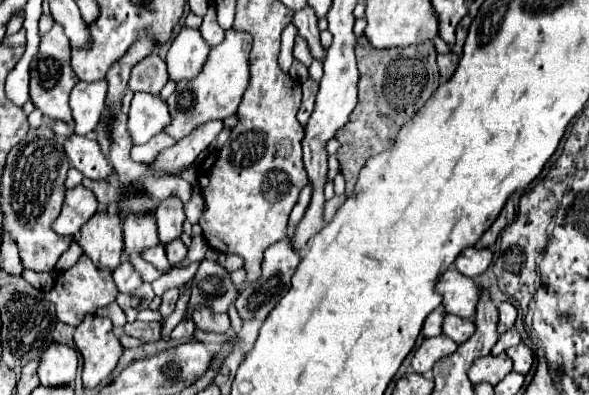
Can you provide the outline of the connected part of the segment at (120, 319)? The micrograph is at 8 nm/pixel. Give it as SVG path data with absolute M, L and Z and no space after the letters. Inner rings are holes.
M112 303L112 305L108 305L108 307L98 309L96 315L100 315L100 317L110 317L112 323L114 323L114 327L124 327L124 325L126 325L126 315L124 315L124 311L118 307L118 303Z

